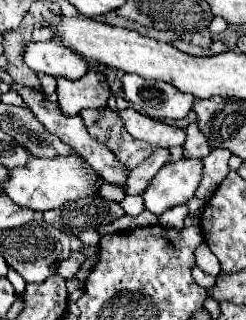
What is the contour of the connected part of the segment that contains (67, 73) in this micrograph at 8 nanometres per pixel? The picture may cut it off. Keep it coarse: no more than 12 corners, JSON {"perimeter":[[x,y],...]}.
{"perimeter":[[54,40],[32,42],[24,62],[38,74],[78,80],[88,62]]}

